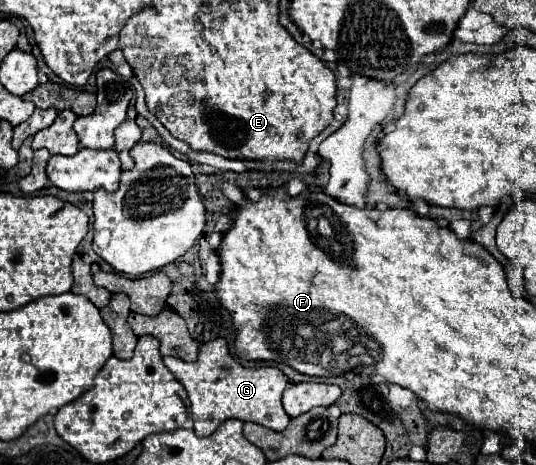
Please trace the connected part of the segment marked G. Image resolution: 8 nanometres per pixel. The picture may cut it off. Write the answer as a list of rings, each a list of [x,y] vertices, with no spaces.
[[[212,339],[200,347],[196,361],[186,363],[178,357],[164,357],[168,371],[184,385],[190,411],[194,419],[194,431],[200,437],[212,435],[226,419],[254,421],[272,431],[284,431],[290,417],[282,407],[282,393],[288,385],[288,377],[278,367],[242,367],[228,351],[226,339]]]

